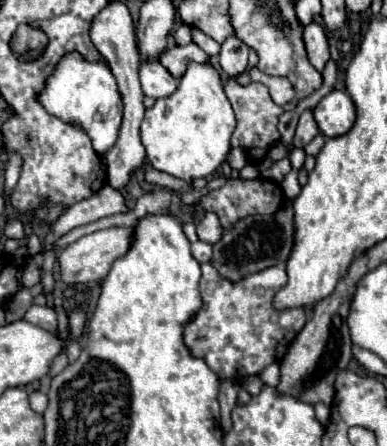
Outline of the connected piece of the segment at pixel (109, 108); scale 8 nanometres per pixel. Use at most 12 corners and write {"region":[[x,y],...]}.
{"region":[[63,56],[39,102],[79,124],[97,154],[115,144],[123,102],[103,62]]}

